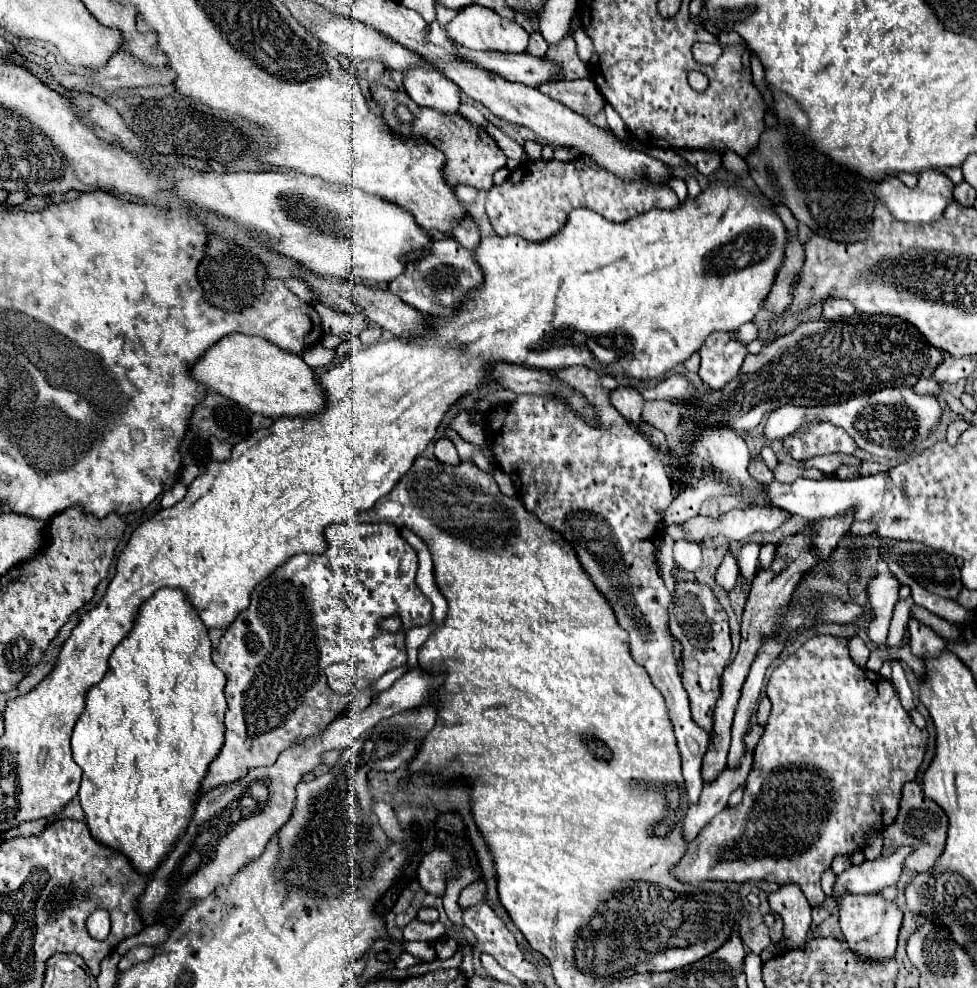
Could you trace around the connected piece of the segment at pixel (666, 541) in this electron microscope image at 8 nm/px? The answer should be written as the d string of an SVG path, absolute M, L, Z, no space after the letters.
M665 531L662 538L662 544L660 545L660 550L658 550L658 567L660 568L660 575L664 580L664 585L670 591L671 595L675 594L675 584L672 580L670 574L672 568L675 565L673 559L673 546L675 541L673 538Z

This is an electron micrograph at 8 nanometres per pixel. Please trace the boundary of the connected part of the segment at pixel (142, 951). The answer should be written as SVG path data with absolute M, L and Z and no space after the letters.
M136 946L136 948L132 948L126 956L122 956L122 960L120 960L120 964L118 964L118 970L124 972L124 970L132 968L134 964L140 964L140 962L144 962L144 960L152 960L154 954L156 954L156 948L154 948L154 946Z

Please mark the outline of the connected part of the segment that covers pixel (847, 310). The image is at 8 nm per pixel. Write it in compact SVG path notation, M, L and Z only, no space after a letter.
M828 300L822 306L822 314L828 320L842 320L842 318L852 318L856 314L854 306L846 300Z

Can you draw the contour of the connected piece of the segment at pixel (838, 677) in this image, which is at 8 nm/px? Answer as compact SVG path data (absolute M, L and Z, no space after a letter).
M816 636L816 638L812 638L808 644L804 644L800 648L800 652L790 656L782 666L778 666L774 670L774 674L772 674L772 678L766 686L766 694L772 702L772 714L768 718L766 732L762 734L762 738L760 738L760 742L754 750L754 764L752 764L752 772L748 774L748 780L746 780L744 802L740 802L734 808L726 808L724 812L720 812L698 834L698 838L686 848L686 854L680 858L678 864L674 864L670 868L670 872L672 872L674 880L680 880L684 884L704 884L704 882L744 884L748 880L752 880L752 882L768 880L768 882L776 882L776 884L794 882L802 888L808 902L812 906L818 906L824 900L824 892L820 888L820 874L830 866L834 856L856 852L856 848L864 846L864 838L872 828L886 828L896 818L902 786L916 778L916 772L922 764L924 752L926 752L928 732L920 730L918 726L912 724L912 720L908 718L908 712L900 706L900 702L898 702L898 698L892 690L892 684L888 680L880 678L880 674L876 674L876 672L870 672L866 668L856 666L850 660L848 650L846 650L846 638L836 638L836 636Z

